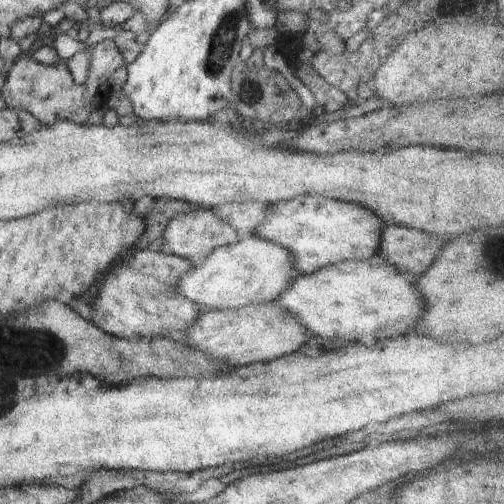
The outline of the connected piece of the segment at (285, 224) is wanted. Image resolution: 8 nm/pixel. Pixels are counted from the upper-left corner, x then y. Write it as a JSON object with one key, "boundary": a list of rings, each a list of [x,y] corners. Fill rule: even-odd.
{"boundary":[[[296,196],[294,200],[288,200],[288,202],[280,202],[274,206],[274,214],[269,216],[263,221],[262,225],[259,225],[256,233],[250,233],[252,236],[258,236],[261,239],[271,240],[275,243],[285,246],[295,256],[295,269],[300,275],[310,274],[319,271],[321,268],[327,267],[329,264],[340,263],[341,261],[366,261],[378,259],[378,252],[381,243],[381,234],[383,231],[383,220],[370,209],[367,209],[364,205],[354,204],[354,202],[338,202],[338,200],[330,200],[330,198],[322,198],[322,196]]]}

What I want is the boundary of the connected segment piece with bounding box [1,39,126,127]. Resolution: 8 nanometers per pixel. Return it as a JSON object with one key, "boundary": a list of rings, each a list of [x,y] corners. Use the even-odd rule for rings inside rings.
{"boundary":[[[106,39],[90,46],[92,53],[91,65],[84,84],[77,85],[65,62],[60,60],[58,65],[46,65],[22,56],[6,70],[1,96],[7,108],[21,107],[26,114],[34,116],[44,127],[53,127],[58,121],[69,120],[77,125],[86,125],[88,116],[94,108],[108,104],[112,96],[112,87],[108,78],[112,72],[121,66],[126,66],[125,60],[118,51],[113,40]]]}

